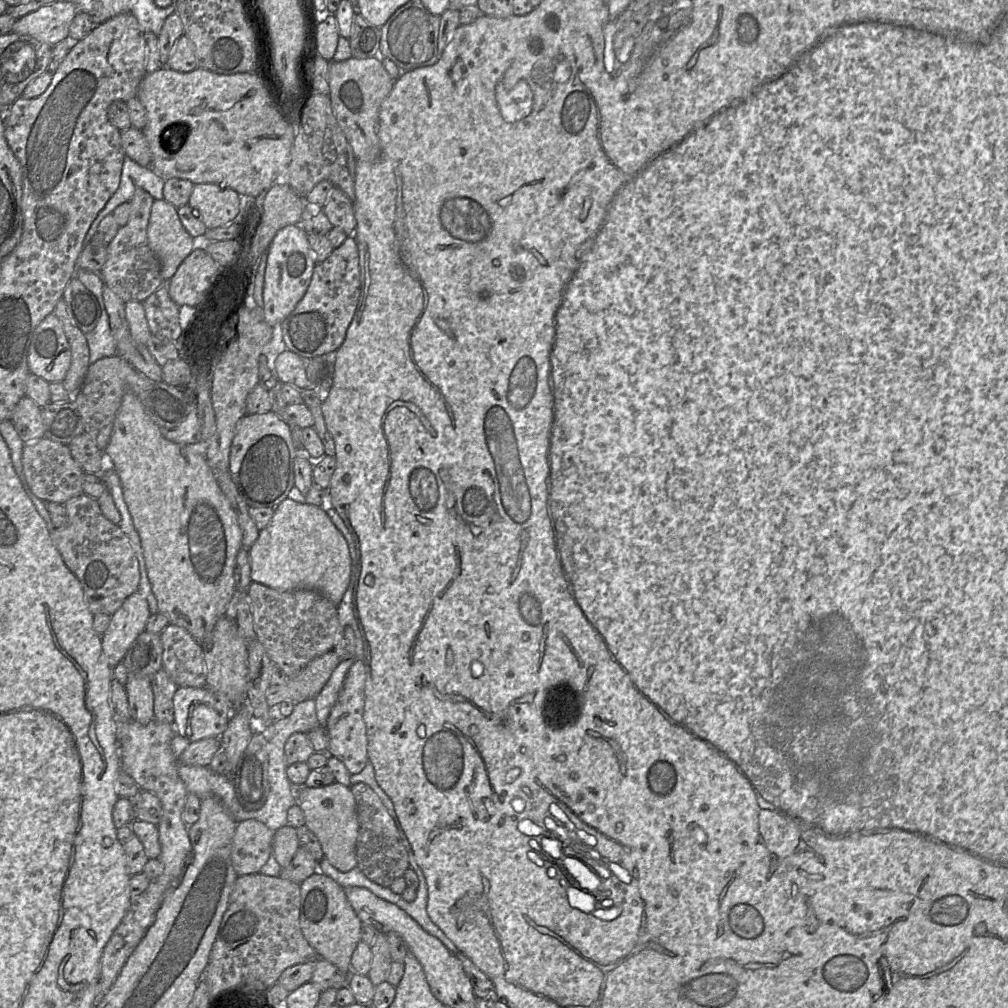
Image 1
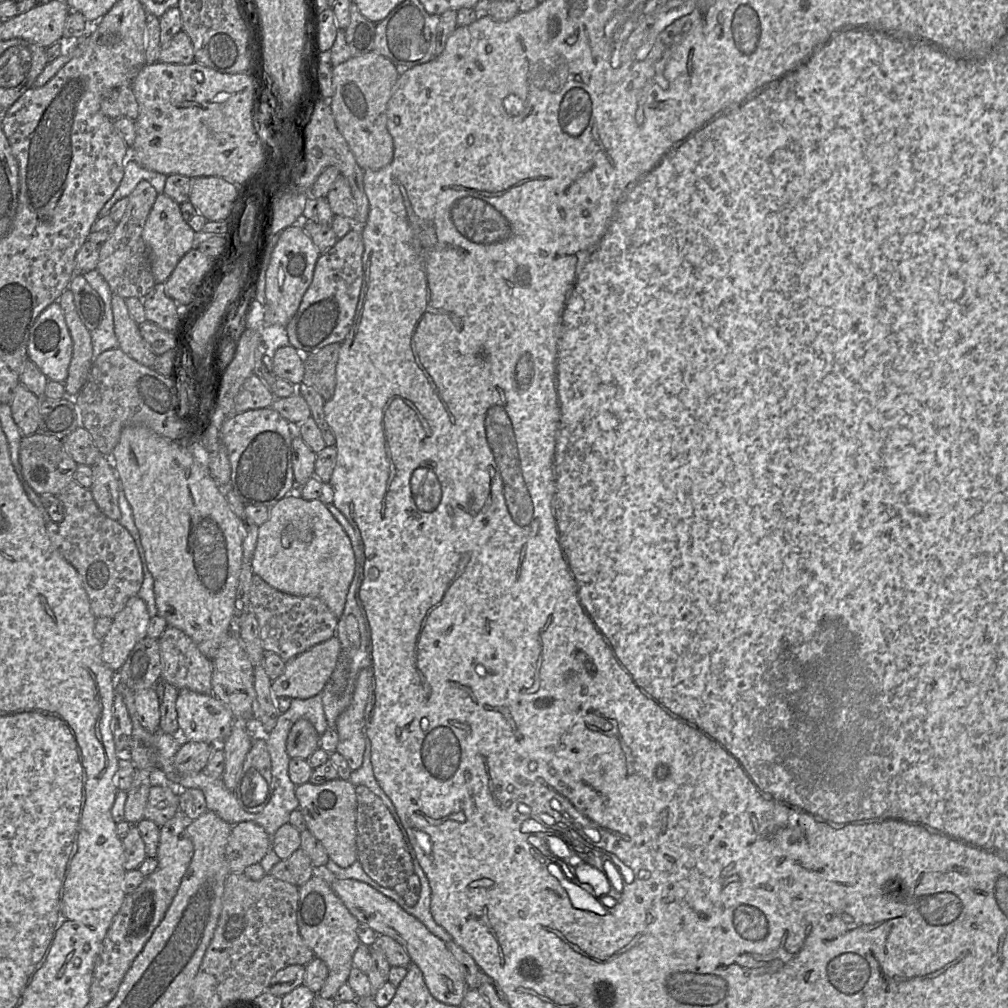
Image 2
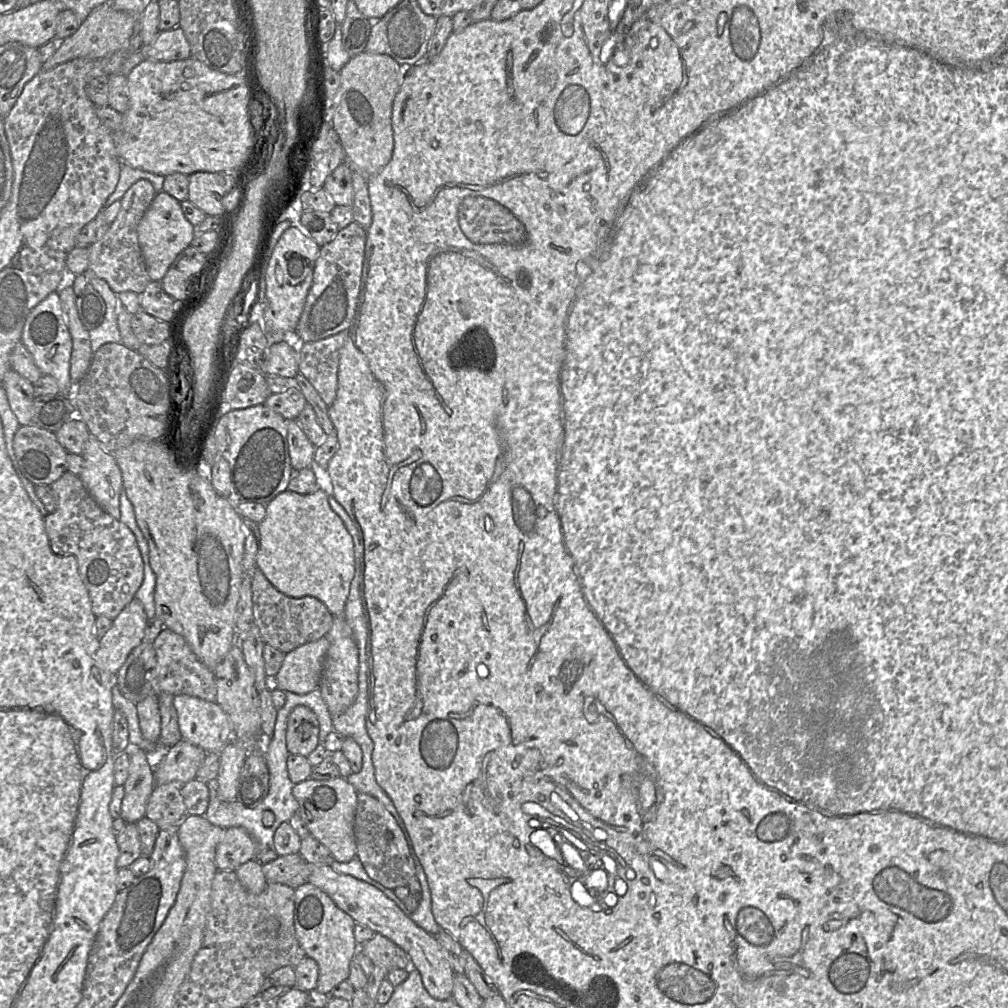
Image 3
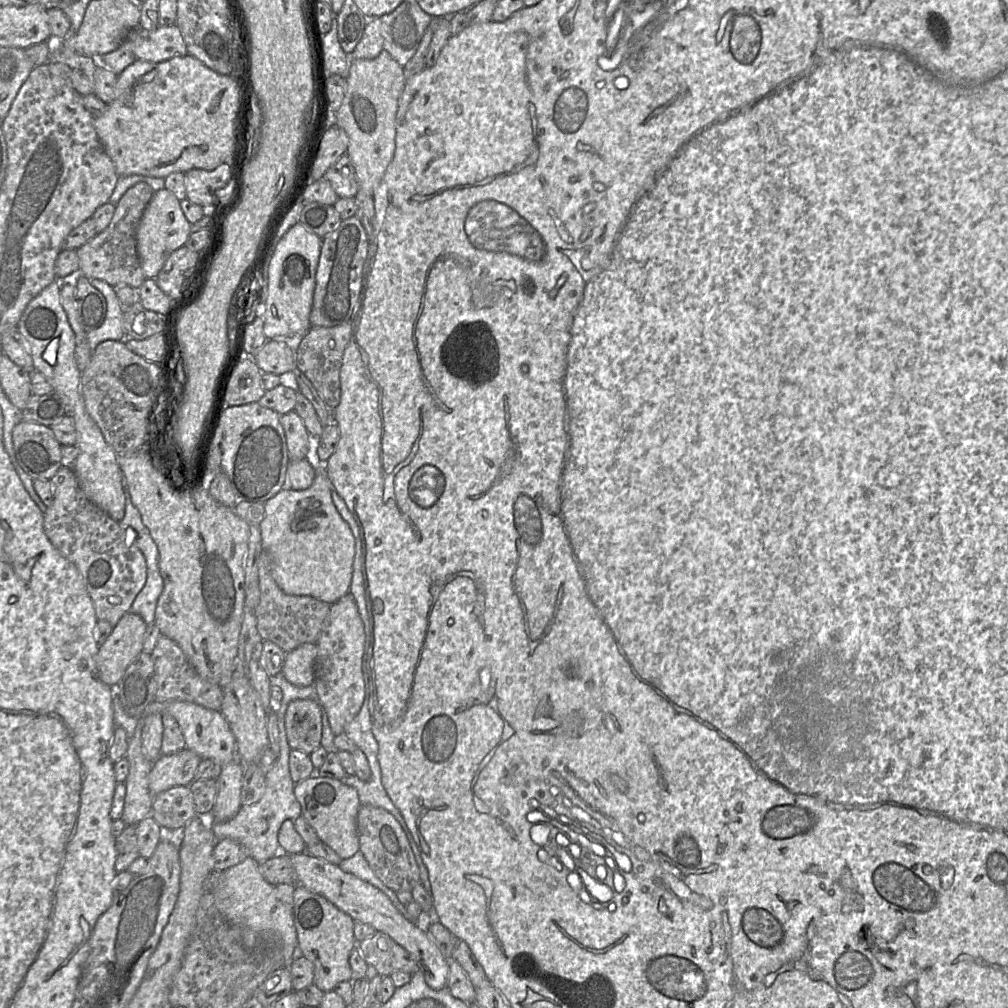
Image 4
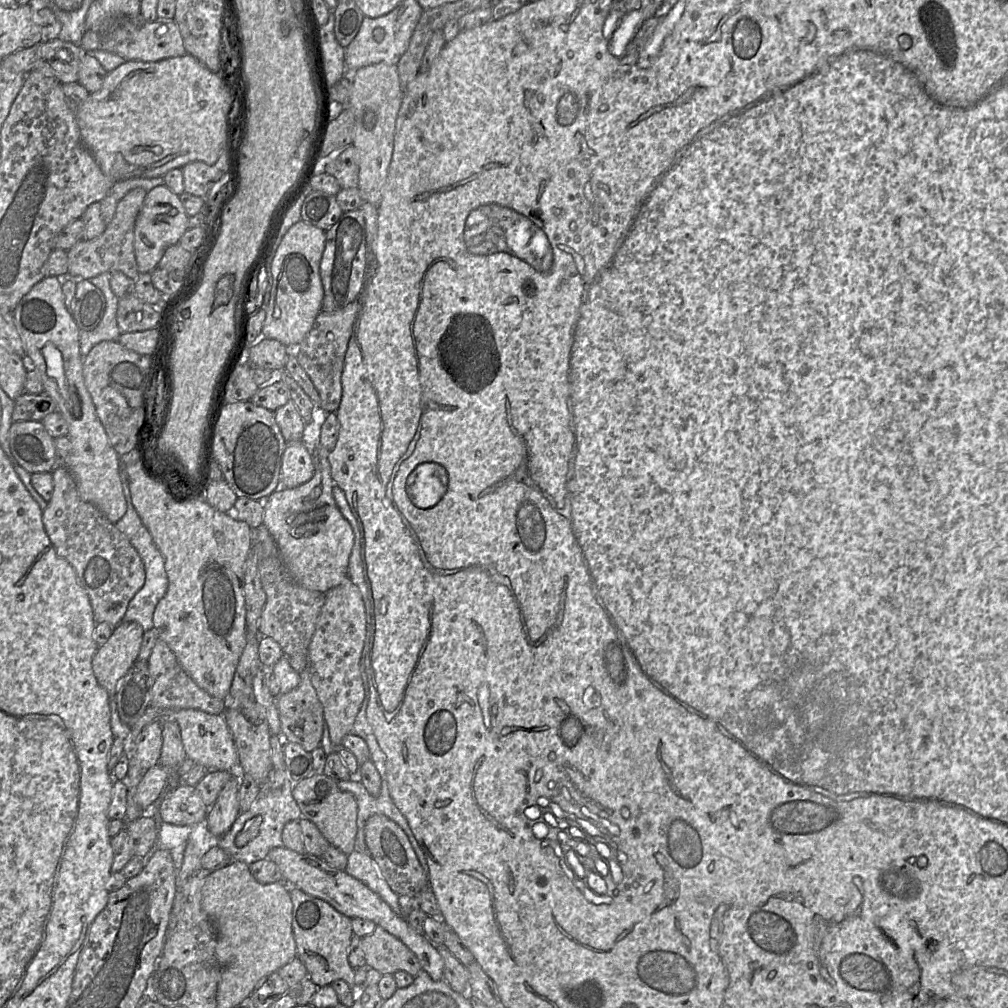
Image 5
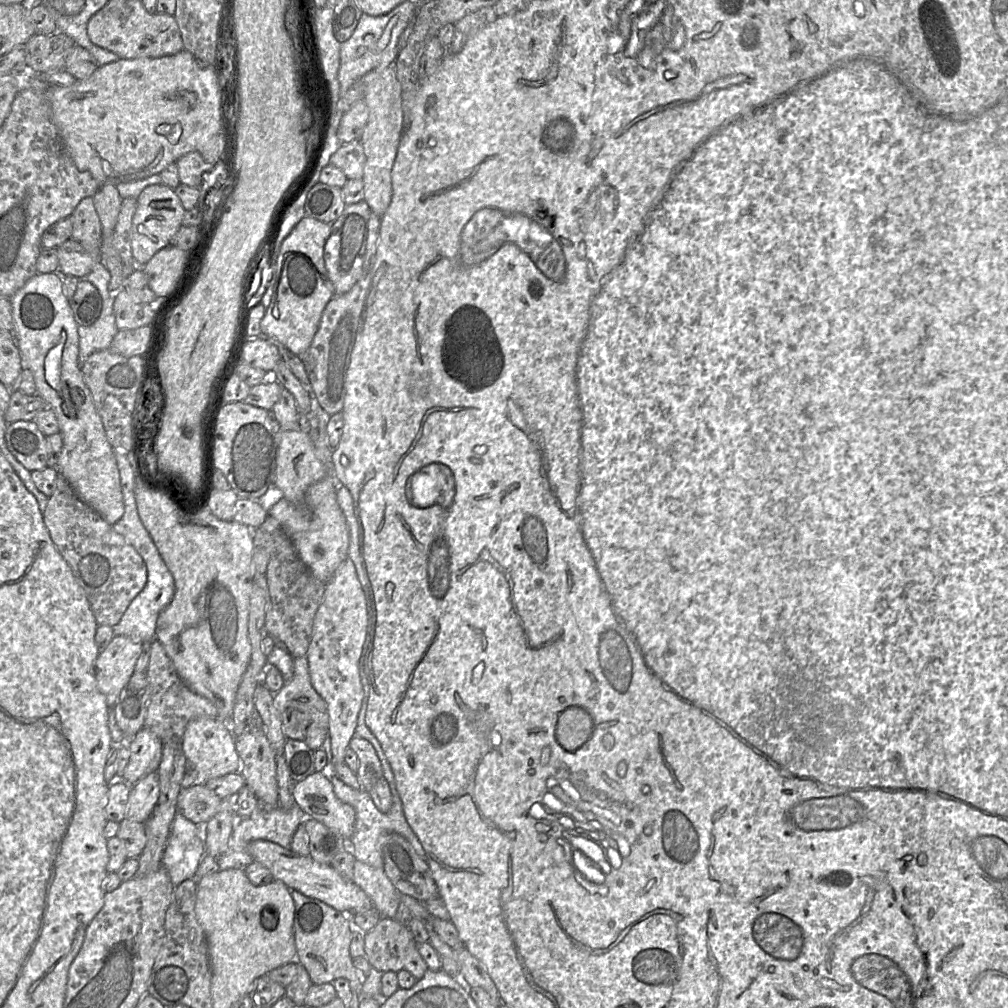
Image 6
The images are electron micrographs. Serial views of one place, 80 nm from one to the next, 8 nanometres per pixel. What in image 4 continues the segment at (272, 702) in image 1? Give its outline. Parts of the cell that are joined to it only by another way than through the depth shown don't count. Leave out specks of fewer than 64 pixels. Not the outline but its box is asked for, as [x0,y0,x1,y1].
[281,643,316,687]

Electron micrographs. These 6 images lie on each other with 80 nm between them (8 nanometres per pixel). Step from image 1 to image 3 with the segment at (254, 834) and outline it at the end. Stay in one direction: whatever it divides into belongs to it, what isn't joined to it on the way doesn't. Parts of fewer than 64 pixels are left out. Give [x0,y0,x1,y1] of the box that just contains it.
[216,827,257,871]

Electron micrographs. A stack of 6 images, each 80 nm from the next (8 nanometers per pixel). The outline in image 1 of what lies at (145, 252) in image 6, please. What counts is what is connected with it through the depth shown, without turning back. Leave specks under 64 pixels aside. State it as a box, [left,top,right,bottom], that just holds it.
[147,199,199,283]

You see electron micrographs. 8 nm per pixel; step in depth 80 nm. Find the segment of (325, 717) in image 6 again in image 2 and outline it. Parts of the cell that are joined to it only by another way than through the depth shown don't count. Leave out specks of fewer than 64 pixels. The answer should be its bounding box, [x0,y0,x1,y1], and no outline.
[286,719,319,759]

